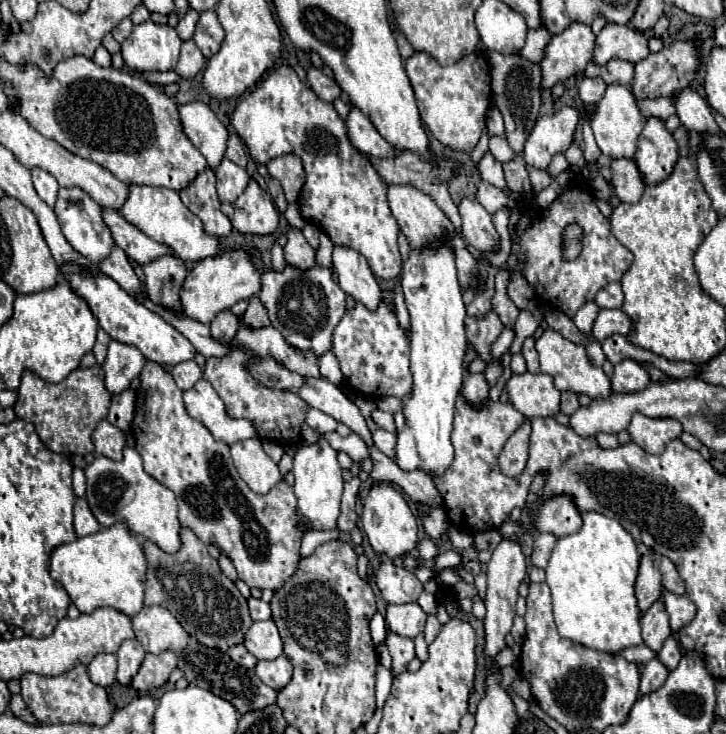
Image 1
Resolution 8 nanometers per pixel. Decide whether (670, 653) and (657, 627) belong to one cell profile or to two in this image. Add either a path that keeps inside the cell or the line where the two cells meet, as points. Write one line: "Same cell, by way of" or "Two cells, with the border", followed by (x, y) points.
Two cells, with the border (656, 653), (661, 650), (665, 640), (673, 634)

